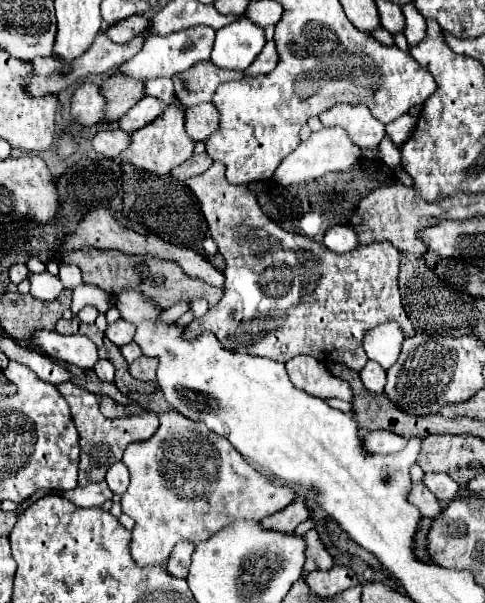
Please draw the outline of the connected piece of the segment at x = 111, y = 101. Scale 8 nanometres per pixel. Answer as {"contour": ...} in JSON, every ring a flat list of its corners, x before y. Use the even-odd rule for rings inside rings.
{"contour":[[120,73,110,75,102,83,102,95,106,97,106,119,108,121,118,121,132,105,136,105,144,93,144,81,138,79,128,79]]}

